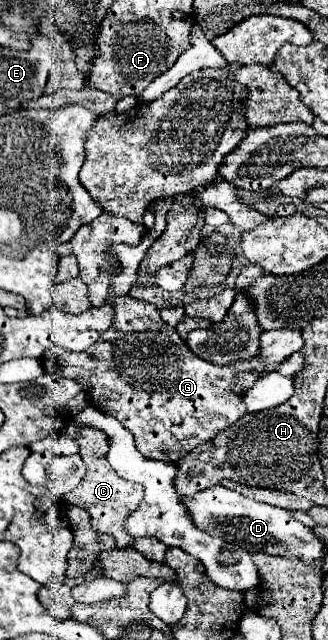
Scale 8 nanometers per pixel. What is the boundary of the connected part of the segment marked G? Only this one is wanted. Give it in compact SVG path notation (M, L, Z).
M119 297L115 301L113 325L89 347L87 351L73 353L61 347L47 351L49 359L43 359L47 371L57 371L61 377L83 379L89 385L89 401L95 409L113 415L125 429L129 429L135 437L135 447L143 457L159 459L165 463L177 463L185 453L193 451L197 445L209 441L219 431L231 427L239 417L247 413L247 407L241 405L243 395L235 393L235 385L241 373L267 375L275 371L275 367L285 361L289 355L303 347L301 331L279 329L279 331L263 331L261 333L261 355L257 359L245 359L241 363L233 363L231 367L217 367L213 363L205 363L205 359L193 355L187 343L177 335L173 327L169 327L161 317L155 305L137 301L131 297Z

